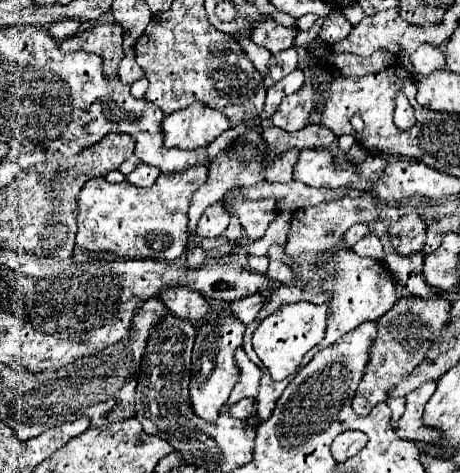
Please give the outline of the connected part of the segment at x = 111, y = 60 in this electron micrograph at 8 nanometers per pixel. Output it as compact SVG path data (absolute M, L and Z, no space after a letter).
M99 24L95 28L89 28L85 32L77 32L75 36L63 40L59 44L63 54L71 54L77 50L97 54L103 60L103 70L109 78L117 76L119 62L123 60L123 30L119 24Z

